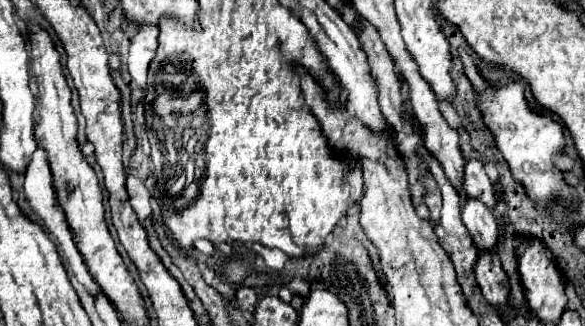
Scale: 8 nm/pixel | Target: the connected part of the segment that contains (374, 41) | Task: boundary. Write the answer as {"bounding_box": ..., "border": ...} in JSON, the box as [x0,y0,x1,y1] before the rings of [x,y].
{"bounding_box":[359,19,423,157],"border":[[[361,19],[361,25],[365,27],[365,31],[359,35],[359,43],[361,43],[363,51],[367,53],[367,59],[371,63],[371,73],[375,75],[375,81],[377,81],[377,87],[379,87],[379,105],[381,105],[381,111],[393,123],[393,127],[397,129],[397,133],[399,133],[399,147],[401,147],[403,155],[407,157],[407,153],[409,151],[415,151],[415,147],[423,141],[421,139],[421,133],[417,133],[417,129],[415,129],[415,117],[409,111],[409,105],[405,103],[405,97],[401,93],[401,81],[399,81],[397,73],[395,73],[395,63],[393,63],[391,55],[387,53],[385,45],[381,43],[379,33],[365,19]]]}

